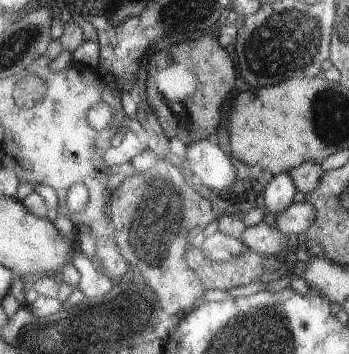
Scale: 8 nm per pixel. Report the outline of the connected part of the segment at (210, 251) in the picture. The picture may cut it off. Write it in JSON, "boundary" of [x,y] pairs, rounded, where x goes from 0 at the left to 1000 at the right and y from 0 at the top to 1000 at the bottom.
{"boundary":[[[610,653],[607,664],[587,669],[570,698],[576,720],[593,737],[656,737],[685,715],[708,715],[713,703],[685,672],[639,664],[628,653]]]}

